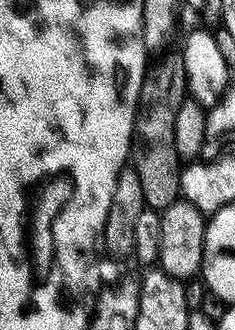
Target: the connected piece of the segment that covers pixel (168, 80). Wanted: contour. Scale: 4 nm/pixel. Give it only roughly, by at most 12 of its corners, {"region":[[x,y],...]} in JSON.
{"region":[[183,54],[145,74],[131,166],[145,208],[181,198],[174,120],[186,98]]}

